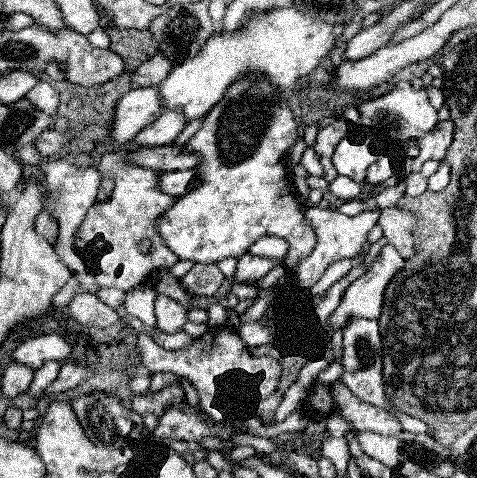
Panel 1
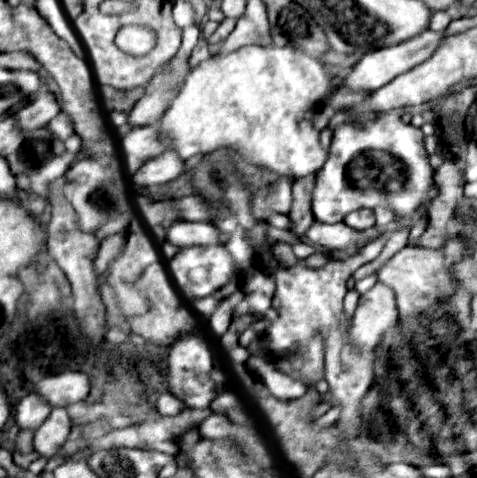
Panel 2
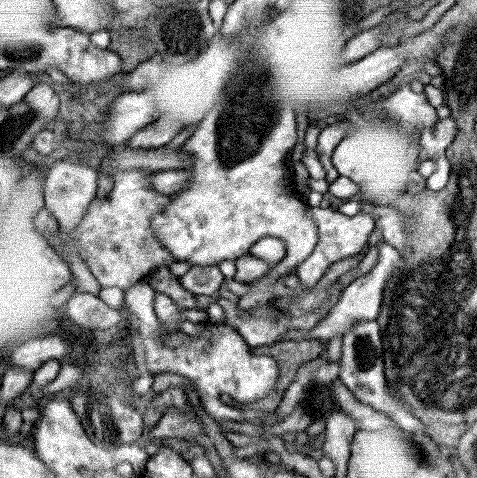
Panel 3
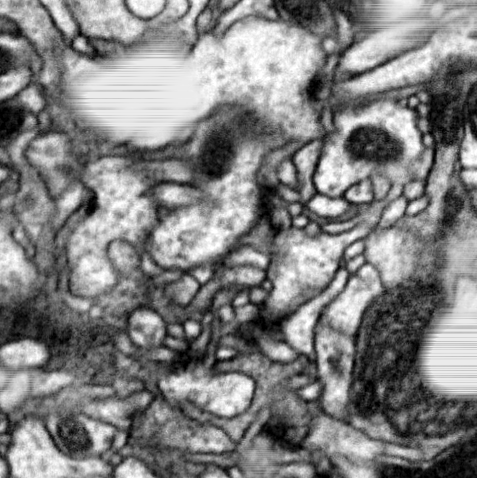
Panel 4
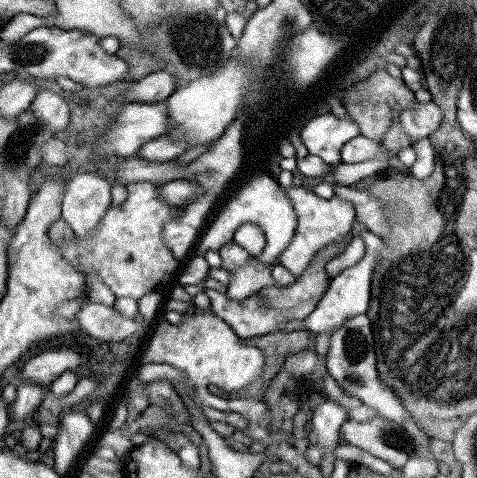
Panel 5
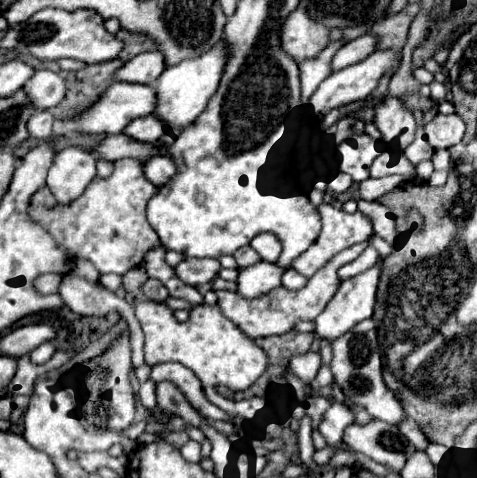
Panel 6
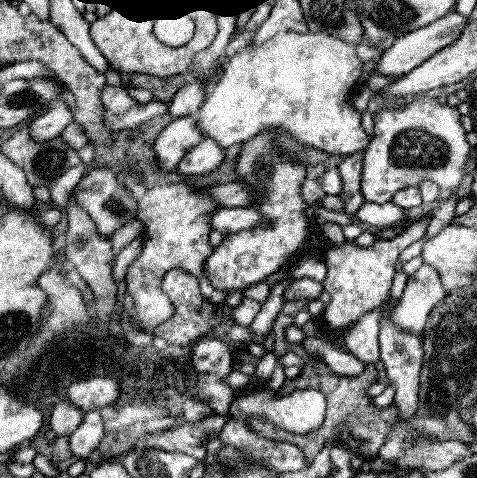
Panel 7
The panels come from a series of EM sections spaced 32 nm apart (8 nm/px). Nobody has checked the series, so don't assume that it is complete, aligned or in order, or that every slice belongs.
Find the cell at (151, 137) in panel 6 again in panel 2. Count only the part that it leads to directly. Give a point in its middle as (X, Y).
(157, 172)

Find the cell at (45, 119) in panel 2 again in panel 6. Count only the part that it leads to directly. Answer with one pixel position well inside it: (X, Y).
(10, 78)

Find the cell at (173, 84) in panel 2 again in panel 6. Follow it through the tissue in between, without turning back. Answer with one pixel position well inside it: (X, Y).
(143, 69)

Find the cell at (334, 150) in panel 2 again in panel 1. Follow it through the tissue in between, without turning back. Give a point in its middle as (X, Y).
(405, 116)

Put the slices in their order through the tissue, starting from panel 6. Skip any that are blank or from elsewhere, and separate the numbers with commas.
6, 5, 3, 1, 4, 7, 2

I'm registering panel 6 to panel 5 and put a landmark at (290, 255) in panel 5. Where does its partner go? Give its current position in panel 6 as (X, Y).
(304, 261)

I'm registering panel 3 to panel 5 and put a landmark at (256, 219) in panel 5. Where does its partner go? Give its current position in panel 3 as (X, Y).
(278, 235)

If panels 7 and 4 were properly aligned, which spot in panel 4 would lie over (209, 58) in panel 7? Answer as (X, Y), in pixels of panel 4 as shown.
(177, 33)

